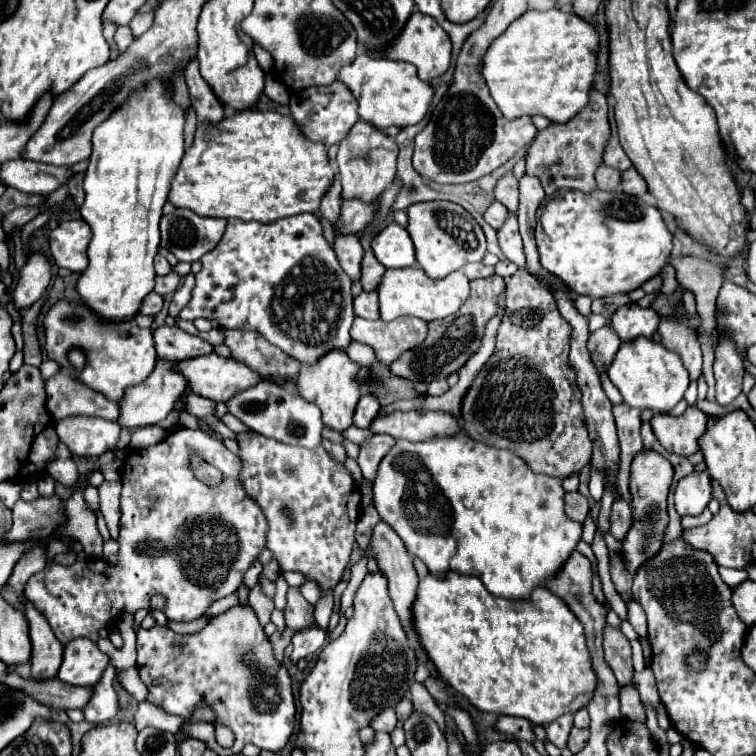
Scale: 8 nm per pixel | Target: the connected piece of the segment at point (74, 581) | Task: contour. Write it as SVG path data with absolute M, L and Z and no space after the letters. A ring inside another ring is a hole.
M181 428L167 436L163 442L133 450L123 462L123 490L121 490L121 520L119 520L119 564L107 562L105 572L99 572L96 560L75 560L71 566L51 562L48 568L33 574L25 584L25 596L41 610L49 620L55 636L61 644L77 638L99 640L99 630L113 624L119 614L137 610L151 610L151 598L155 594L165 598L165 614L171 620L195 620L219 598L233 594L243 582L243 574L249 564L257 560L265 548L265 516L241 488L237 488L237 468L241 462L229 452L219 438L205 434L203 430ZM191 456L201 456L207 464L219 468L225 480L217 488L209 488L199 482L191 470Z

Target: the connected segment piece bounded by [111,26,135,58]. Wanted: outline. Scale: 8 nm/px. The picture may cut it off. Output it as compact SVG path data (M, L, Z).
M119 26L117 32L115 32L115 44L117 44L117 48L115 48L115 52L113 52L111 58L123 54L133 40L135 40L135 38L133 38L133 34L131 34L131 28L129 28L129 26Z

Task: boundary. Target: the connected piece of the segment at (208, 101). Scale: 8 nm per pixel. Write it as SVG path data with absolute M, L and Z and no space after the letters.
M197 56L187 62L185 80L187 80L187 84L189 84L191 104L193 104L195 110L197 110L199 124L201 124L203 120L209 120L211 124L217 124L217 122L225 116L223 104L221 104L219 98L213 94L211 86L209 86L209 84L203 80L203 76L199 74L199 60L197 60Z

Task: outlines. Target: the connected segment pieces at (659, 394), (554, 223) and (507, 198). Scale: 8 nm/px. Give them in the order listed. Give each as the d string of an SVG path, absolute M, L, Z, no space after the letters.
M643 336L621 344L611 368L609 378L623 396L623 402L633 408L651 408L653 412L669 412L685 394L689 376L681 356L667 350L663 344L647 340Z
M567 190L565 196L557 194L541 206L539 224L541 234L535 234L535 240L541 266L557 276L573 294L581 296L605 298L619 292L631 292L649 278L657 276L671 254L671 232L665 226L661 212L641 198L633 198L621 190L593 190L589 194L583 194L579 190Z
M513 170L505 172L495 188L495 198L499 202L503 202L509 210L517 212L517 204L519 204L519 192L517 192L517 178L513 176Z

